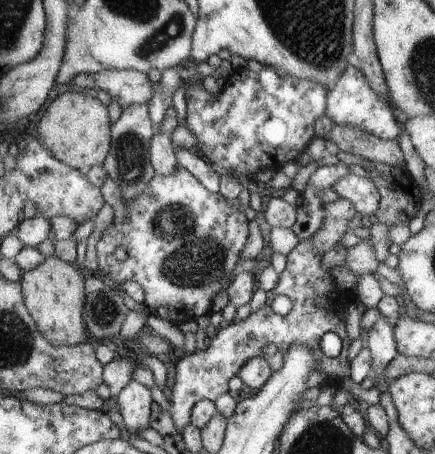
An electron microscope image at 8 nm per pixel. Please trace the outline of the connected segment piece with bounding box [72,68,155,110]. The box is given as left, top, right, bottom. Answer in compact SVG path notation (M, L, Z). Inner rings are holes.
M102 68L100 72L94 74L74 76L72 84L97 92L107 92L111 100L116 100L122 110L132 104L150 104L150 99L155 93L148 74L132 69Z

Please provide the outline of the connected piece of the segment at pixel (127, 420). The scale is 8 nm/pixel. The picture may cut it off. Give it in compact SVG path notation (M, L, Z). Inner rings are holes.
M130 380L130 384L117 397L118 410L129 436L141 438L139 431L150 428L151 404L154 402L152 390L138 381Z

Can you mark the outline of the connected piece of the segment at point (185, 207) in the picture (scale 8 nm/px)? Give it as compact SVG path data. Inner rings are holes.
M179 167L172 174L154 175L146 184L144 192L126 206L126 218L122 224L112 222L104 228L96 247L98 267L102 278L114 285L126 280L134 280L145 292L145 306L150 313L164 318L168 322L176 322L184 327L194 324L199 316L210 315L214 298L222 288L228 286L232 270L240 260L240 252L248 240L248 218L244 209L234 210L230 202L218 193L210 192L192 176L188 170ZM118 248L126 250L126 260L116 260L114 252Z

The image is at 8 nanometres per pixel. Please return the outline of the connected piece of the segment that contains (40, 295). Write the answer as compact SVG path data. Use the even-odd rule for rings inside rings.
M46 256L44 262L22 273L23 297L33 320L44 338L54 346L78 346L86 343L88 330L82 320L84 308L84 276L76 263L68 264L55 256Z

